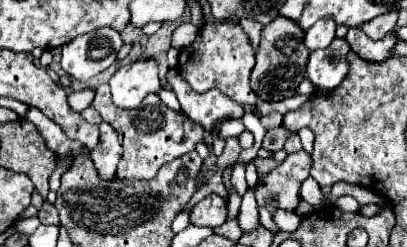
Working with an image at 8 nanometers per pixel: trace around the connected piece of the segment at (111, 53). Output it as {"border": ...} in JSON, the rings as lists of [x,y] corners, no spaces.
{"border":[[[110,27],[90,31],[62,47],[62,69],[74,79],[88,81],[116,61],[120,47],[118,31]]]}

